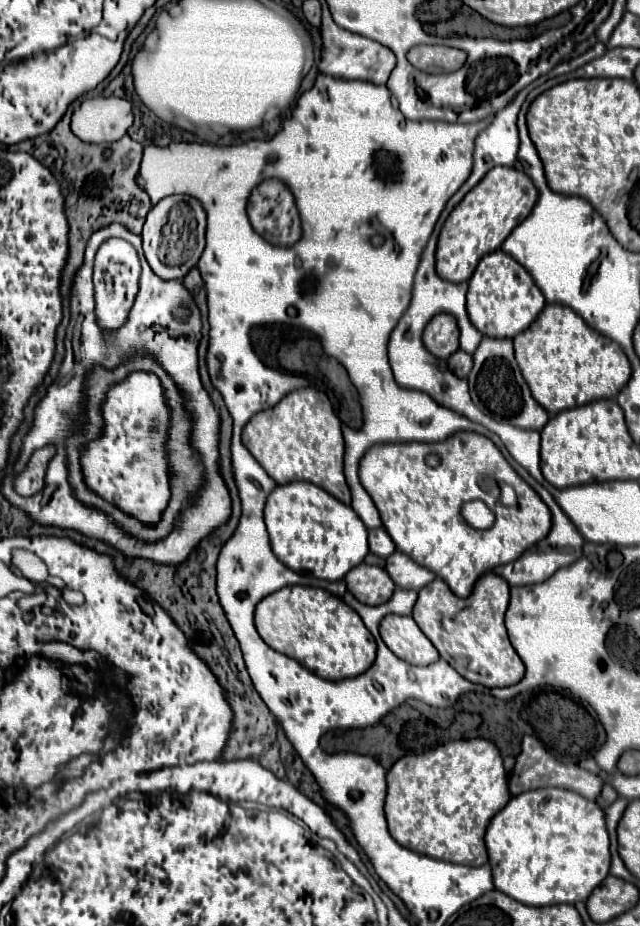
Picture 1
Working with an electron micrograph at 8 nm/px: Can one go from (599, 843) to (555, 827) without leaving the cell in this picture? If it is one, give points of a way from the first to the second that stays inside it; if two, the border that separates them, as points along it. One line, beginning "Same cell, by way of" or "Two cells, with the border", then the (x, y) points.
Same cell, by way of (579, 839)

